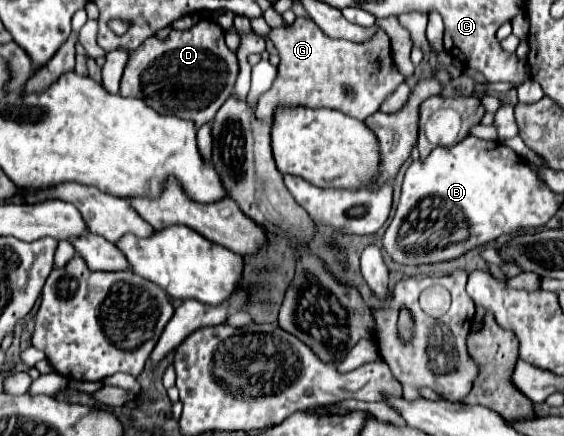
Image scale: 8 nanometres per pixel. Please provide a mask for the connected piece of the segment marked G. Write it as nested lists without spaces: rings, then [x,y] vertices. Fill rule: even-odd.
[[[297,18],[293,24],[273,28],[267,34],[279,52],[279,72],[273,86],[257,100],[255,112],[261,120],[271,122],[279,104],[283,106],[307,106],[307,108],[331,108],[351,118],[365,120],[379,110],[381,102],[391,94],[405,78],[393,66],[389,36],[381,30],[371,42],[349,42],[327,38],[311,18]]]

